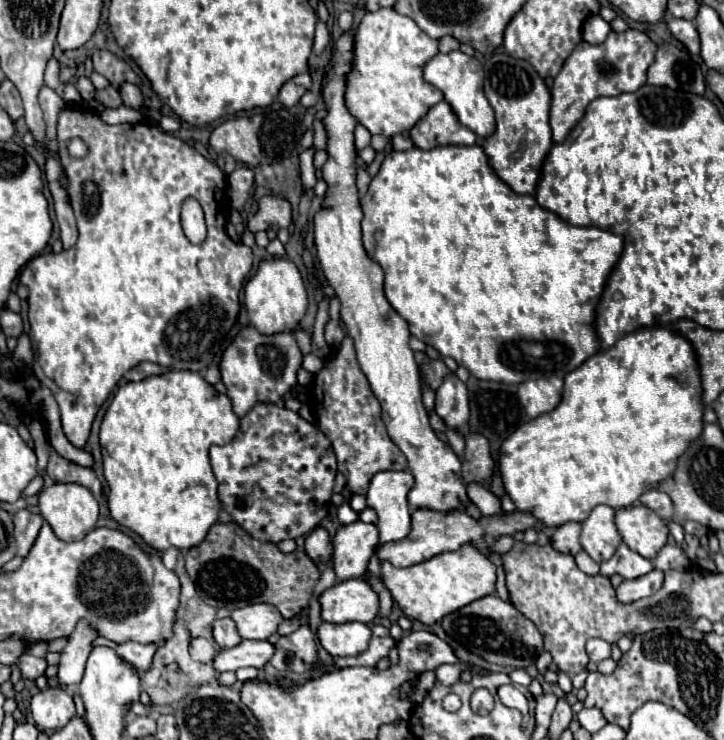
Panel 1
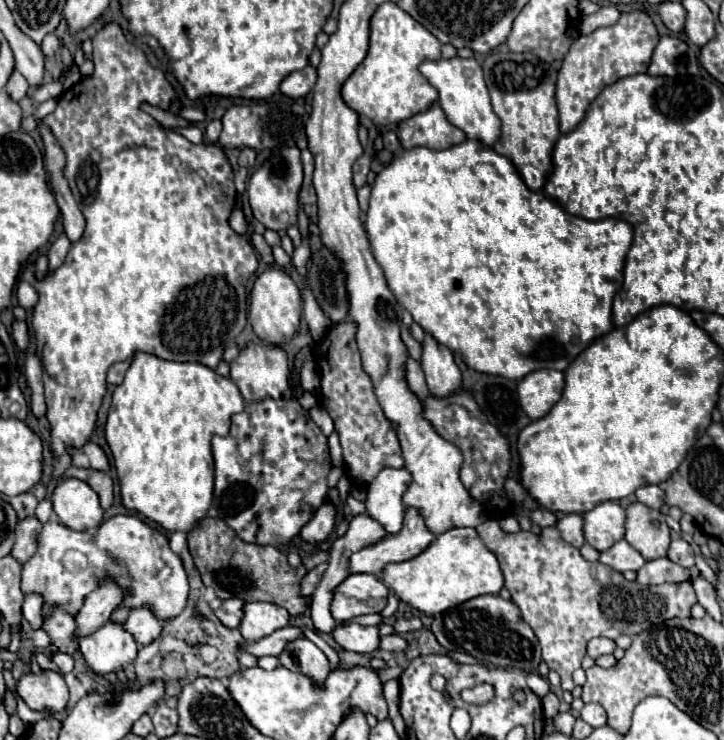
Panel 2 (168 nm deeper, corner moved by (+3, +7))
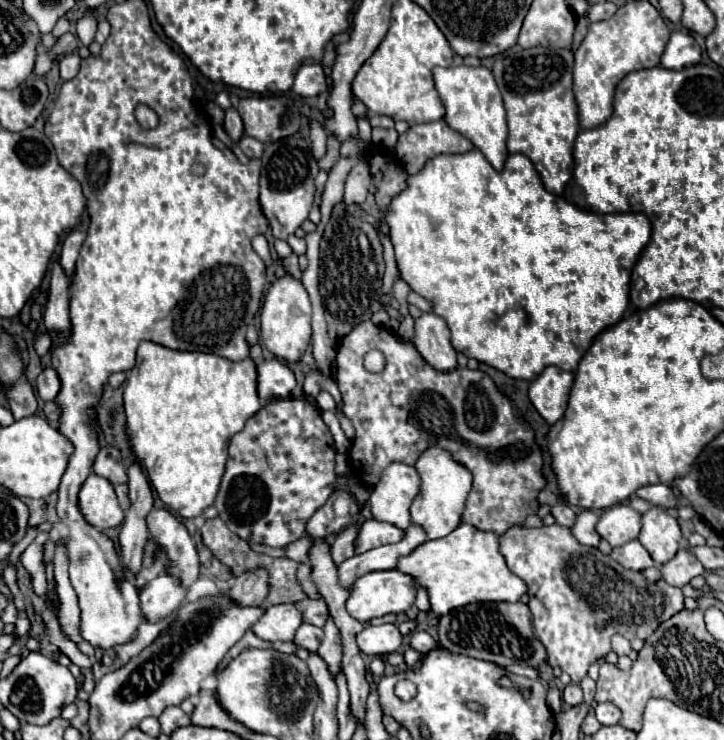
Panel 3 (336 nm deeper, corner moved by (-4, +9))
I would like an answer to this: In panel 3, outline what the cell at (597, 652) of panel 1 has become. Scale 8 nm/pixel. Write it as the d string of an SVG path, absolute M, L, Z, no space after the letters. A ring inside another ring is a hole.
M614 635L612 637L612 651L616 653L616 655L630 655L630 643L628 643L628 639L626 637L622 637L622 635Z

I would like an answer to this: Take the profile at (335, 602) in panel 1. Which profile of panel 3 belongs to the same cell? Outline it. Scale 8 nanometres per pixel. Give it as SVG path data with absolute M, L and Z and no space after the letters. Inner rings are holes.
M390 569L390 571L372 571L362 575L350 589L350 597L346 601L346 609L348 613L358 619L360 623L368 623L374 617L382 617L386 613L404 613L414 605L414 597L416 597L416 583L412 581L412 577Z

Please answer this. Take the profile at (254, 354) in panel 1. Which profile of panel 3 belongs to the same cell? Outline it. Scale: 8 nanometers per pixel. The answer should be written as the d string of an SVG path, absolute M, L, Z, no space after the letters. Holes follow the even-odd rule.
M264 359L256 363L258 371L258 397L262 405L276 397L290 397L290 391L296 387L296 377L292 369L280 359Z

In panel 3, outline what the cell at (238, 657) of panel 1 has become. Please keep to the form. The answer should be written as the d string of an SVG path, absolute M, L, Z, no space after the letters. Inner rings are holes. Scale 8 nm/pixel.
M302 623L298 627L298 633L294 635L294 643L298 645L298 649L306 649L306 651L316 651L318 645L320 645L320 639L322 639L322 629L320 627L314 627L314 625L308 625L308 623Z

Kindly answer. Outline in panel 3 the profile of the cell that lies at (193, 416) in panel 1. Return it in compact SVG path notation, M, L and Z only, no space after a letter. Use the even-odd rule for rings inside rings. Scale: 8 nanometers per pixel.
M152 341L140 343L136 365L124 387L130 449L160 501L182 519L194 519L214 503L230 437L258 409L256 363L252 359L232 363L212 353L172 351Z

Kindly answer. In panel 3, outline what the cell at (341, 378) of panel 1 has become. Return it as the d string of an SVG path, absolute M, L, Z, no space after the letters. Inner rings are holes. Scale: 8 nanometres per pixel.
M362 321L338 341L334 379L342 393L344 415L352 421L356 429L356 437L350 449L350 463L360 483L370 487L376 485L390 463L400 461L406 465L414 465L420 453L436 443L438 447L450 451L458 463L466 465L474 477L472 491L462 517L466 523L482 531L504 533L508 527L522 525L528 515L536 513L536 495L546 483L542 477L542 451L534 443L532 427L514 415L510 399L496 389L496 385L486 373L462 367L450 373L434 371L414 349L412 343L402 343L398 335L386 327L378 327L372 321ZM372 349L382 351L386 357L386 367L380 373L370 373L364 367L364 355Z

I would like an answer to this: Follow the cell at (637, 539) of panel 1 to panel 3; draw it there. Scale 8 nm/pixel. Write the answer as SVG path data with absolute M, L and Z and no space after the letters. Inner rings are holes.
M652 507L642 515L642 529L638 535L640 543L646 547L656 563L670 561L682 543L680 525L662 507Z

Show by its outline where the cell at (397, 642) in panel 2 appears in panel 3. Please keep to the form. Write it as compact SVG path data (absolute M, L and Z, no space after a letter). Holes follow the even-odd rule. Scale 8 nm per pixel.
M414 631L410 635L410 647L416 649L416 651L420 651L420 653L428 653L434 647L438 647L438 643L426 631Z

